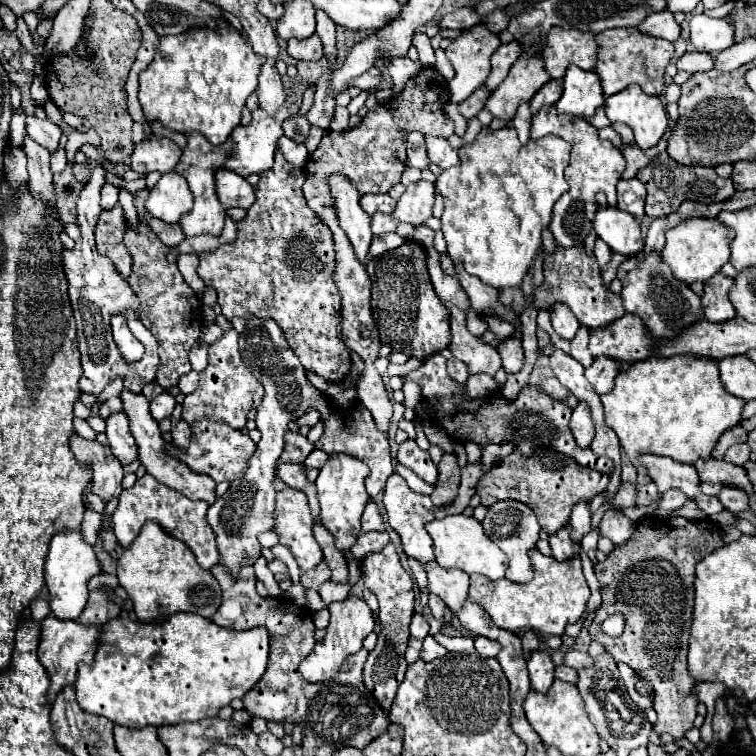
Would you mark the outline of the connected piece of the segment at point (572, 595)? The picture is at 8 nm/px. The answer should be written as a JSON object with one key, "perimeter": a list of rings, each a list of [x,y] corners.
{"perimeter":[[[533,549],[529,559],[535,571],[535,577],[529,583],[513,583],[509,579],[491,581],[479,573],[473,573],[469,599],[481,605],[495,625],[511,633],[533,629],[543,637],[563,635],[565,625],[575,623],[583,615],[585,603],[589,599],[589,585],[581,571],[581,559],[573,557],[573,561],[559,563],[555,557],[545,557],[539,549]]]}

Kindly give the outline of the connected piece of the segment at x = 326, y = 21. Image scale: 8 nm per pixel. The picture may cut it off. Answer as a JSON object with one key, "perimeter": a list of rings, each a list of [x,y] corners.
{"perimeter":[[[317,9],[317,35],[321,37],[321,41],[325,45],[325,57],[329,59],[329,63],[335,61],[335,53],[337,53],[337,49],[335,49],[335,29],[337,29],[335,21],[329,15],[325,15],[325,11]]]}

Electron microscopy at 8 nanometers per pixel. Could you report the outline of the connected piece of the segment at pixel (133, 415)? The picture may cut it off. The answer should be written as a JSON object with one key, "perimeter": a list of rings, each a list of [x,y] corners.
{"perimeter":[[[121,393],[121,399],[123,399],[123,411],[127,413],[129,423],[131,423],[131,433],[139,447],[139,461],[147,469],[147,473],[153,475],[159,483],[163,483],[171,489],[177,489],[179,493],[183,493],[189,499],[205,499],[205,501],[213,503],[217,499],[215,497],[217,483],[213,479],[209,479],[209,475],[199,475],[199,473],[191,471],[183,461],[175,459],[167,451],[167,443],[161,437],[159,425],[157,425],[157,421],[153,421],[153,417],[149,413],[149,401],[143,395],[133,395],[133,393]]]}

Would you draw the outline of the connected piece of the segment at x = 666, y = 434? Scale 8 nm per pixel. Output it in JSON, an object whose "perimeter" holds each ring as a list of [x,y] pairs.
{"perimeter":[[[675,355],[667,359],[649,357],[649,359],[633,363],[629,371],[621,371],[615,377],[613,391],[601,395],[601,403],[605,407],[605,425],[617,433],[623,453],[637,467],[641,485],[651,481],[647,469],[639,463],[643,455],[671,457],[679,463],[689,463],[689,465],[693,465],[697,459],[709,461],[719,435],[739,425],[741,413],[745,407],[743,399],[737,399],[735,395],[729,395],[723,391],[723,385],[719,381],[717,361],[705,359],[705,357],[693,357],[693,355]]]}

